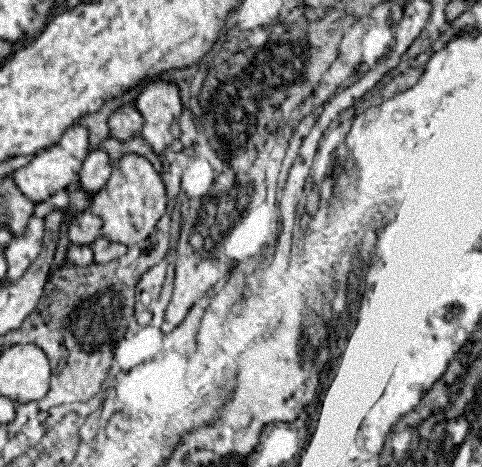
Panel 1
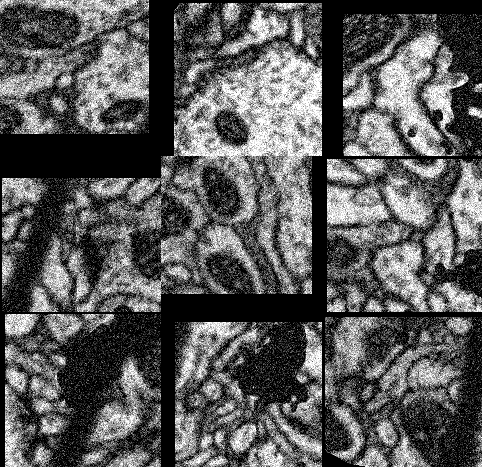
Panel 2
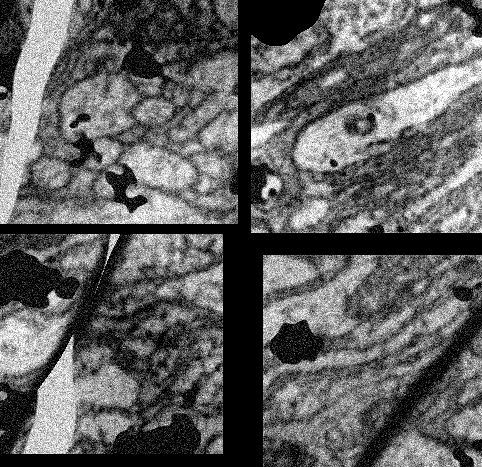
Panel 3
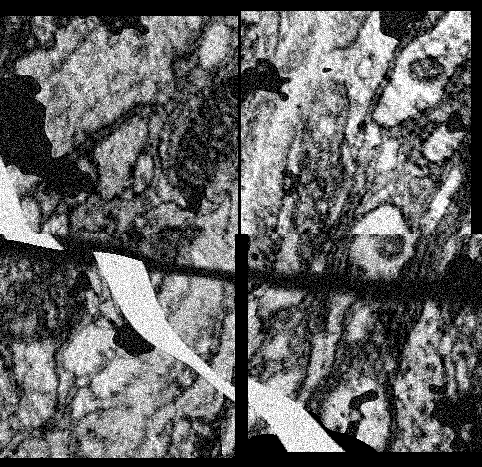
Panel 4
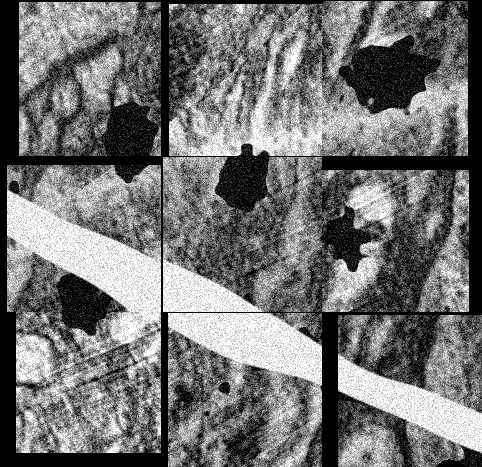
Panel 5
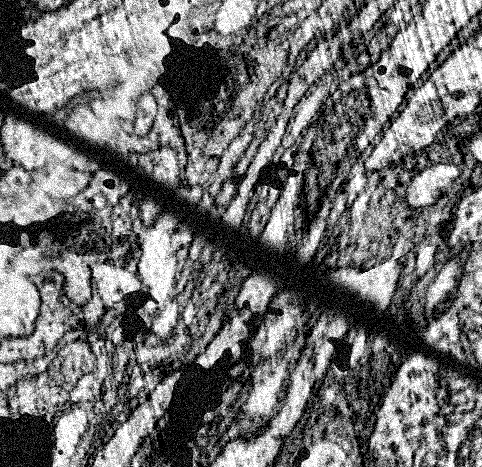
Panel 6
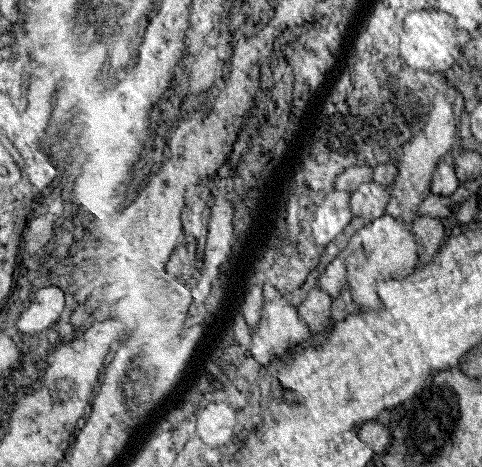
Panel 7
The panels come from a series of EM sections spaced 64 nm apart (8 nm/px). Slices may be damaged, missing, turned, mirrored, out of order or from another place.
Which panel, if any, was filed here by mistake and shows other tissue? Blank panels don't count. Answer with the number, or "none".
2

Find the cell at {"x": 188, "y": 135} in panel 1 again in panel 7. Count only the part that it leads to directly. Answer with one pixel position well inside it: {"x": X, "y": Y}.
{"x": 251, "y": 310}

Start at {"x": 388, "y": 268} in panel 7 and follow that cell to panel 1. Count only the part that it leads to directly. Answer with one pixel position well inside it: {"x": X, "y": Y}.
{"x": 54, "y": 169}

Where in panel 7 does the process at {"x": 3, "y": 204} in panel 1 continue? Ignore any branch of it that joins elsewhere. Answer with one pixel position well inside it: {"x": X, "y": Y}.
{"x": 427, "y": 231}

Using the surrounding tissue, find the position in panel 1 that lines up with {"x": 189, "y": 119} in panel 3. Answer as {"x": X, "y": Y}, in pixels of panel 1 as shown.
{"x": 54, "y": 234}

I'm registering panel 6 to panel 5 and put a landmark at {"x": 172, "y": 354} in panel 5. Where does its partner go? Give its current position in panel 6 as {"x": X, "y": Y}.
{"x": 179, "y": 308}

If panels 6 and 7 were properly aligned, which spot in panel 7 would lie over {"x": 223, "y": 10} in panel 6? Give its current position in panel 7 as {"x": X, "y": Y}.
{"x": 227, "y": 428}

